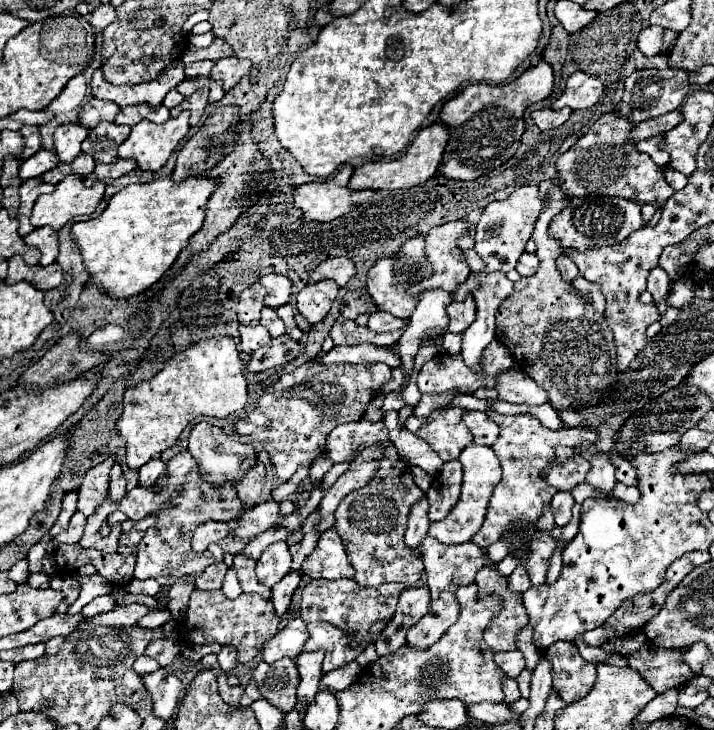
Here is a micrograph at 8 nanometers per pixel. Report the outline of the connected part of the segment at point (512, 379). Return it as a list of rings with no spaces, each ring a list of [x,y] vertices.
[[[517,368],[499,372],[495,378],[495,390],[501,400],[507,400],[511,404],[539,406],[547,402],[547,394],[541,392],[541,388],[537,388],[535,380],[531,380]]]

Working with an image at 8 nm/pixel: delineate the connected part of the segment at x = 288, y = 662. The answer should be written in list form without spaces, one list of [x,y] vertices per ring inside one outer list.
[[[291,658],[277,660],[275,664],[259,662],[253,670],[253,680],[261,696],[281,712],[289,712],[295,706],[295,690],[299,686],[299,672]]]

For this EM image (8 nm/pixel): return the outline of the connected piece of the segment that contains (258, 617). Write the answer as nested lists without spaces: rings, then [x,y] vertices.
[[[193,590],[187,616],[181,622],[181,638],[187,644],[193,646],[203,646],[203,644],[231,644],[239,650],[239,662],[249,662],[253,660],[261,646],[275,636],[279,626],[279,616],[273,610],[273,604],[267,604],[261,596],[253,594],[241,594],[235,600],[225,598],[219,590]]]

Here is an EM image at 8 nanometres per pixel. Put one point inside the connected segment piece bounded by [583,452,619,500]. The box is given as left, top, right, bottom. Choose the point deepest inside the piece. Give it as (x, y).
(602, 476)

